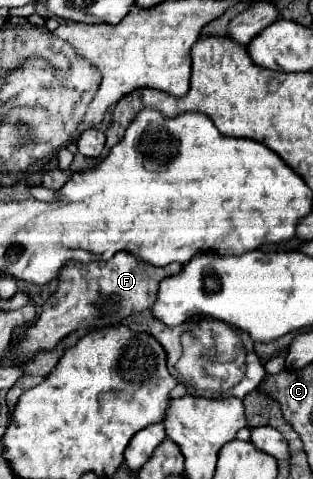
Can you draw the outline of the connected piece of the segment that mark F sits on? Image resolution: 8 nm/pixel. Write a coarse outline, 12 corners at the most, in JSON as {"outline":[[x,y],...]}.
{"outline":[[70,261],[18,363],[78,329],[152,309],[180,263]]}

